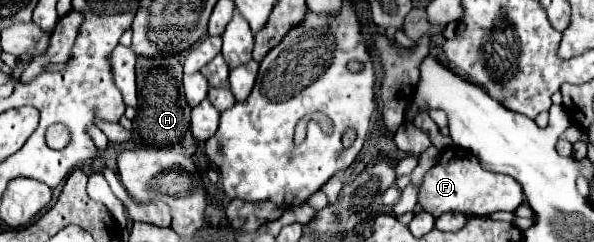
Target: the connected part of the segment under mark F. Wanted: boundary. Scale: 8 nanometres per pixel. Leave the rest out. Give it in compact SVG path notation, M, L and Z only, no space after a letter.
M449 147L441 151L437 163L425 173L425 181L419 191L419 205L435 217L447 211L461 211L473 217L489 217L495 211L515 211L521 203L523 189L513 177L485 171L477 157L461 147Z

